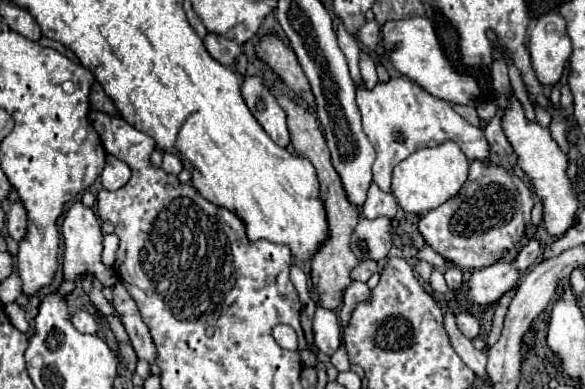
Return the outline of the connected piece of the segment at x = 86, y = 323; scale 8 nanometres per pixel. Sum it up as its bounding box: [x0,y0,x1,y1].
[71,309,97,335]

